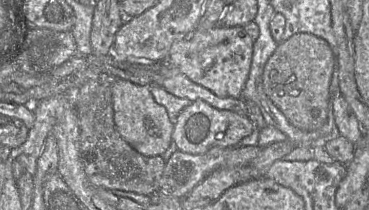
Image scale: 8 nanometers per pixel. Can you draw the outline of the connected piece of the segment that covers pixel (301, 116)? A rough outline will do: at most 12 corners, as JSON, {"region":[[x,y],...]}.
{"region":[[298,33],[277,45],[263,90],[295,127],[327,120],[335,56]]}

